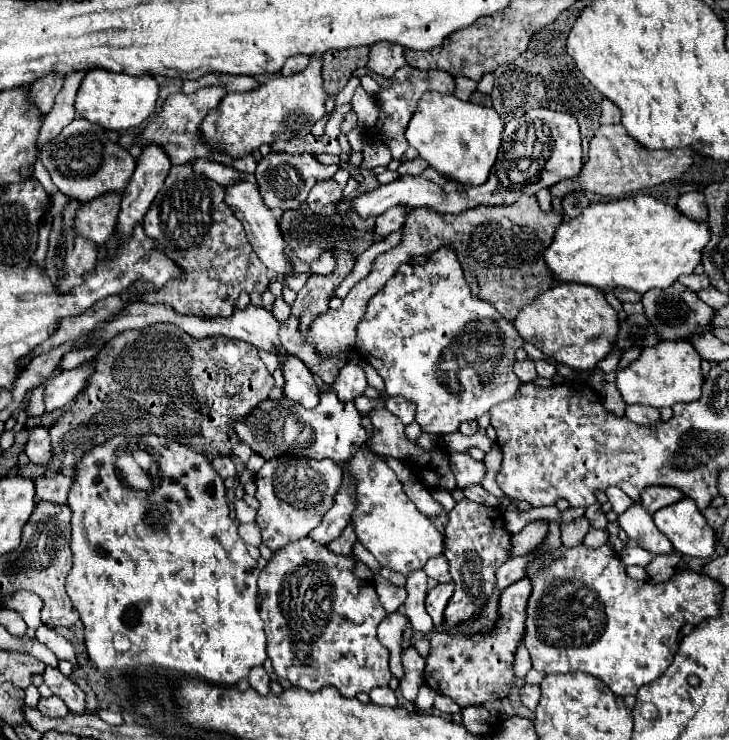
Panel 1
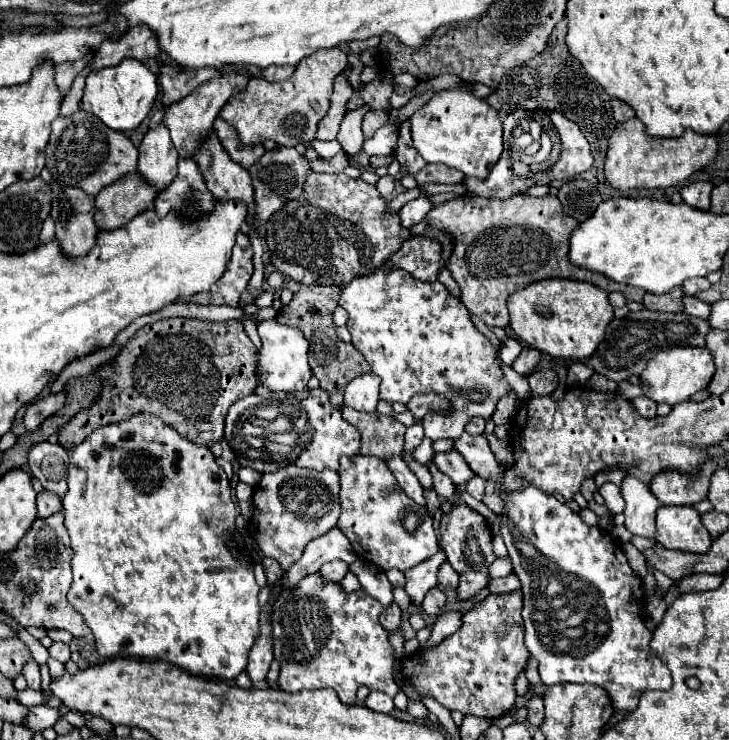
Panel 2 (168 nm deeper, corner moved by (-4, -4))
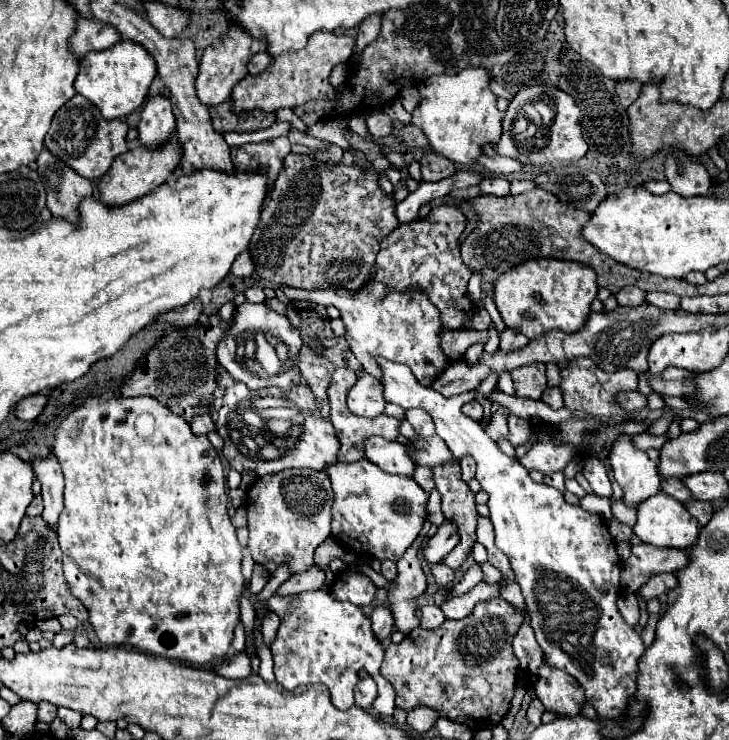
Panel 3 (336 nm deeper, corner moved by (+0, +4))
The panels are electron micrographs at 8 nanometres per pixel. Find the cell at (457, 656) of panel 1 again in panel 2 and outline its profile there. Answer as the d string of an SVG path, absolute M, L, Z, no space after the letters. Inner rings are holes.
M521 593L489 595L463 615L461 629L443 639L435 649L417 649L397 663L393 679L409 701L425 697L437 699L445 709L463 715L485 717L489 721L503 717L515 705L515 679L525 667L529 651L523 643Z

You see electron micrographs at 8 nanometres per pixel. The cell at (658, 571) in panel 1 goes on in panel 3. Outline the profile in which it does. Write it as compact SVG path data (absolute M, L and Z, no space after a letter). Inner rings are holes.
M647 543L631 545L631 557L623 563L623 589L635 593L653 575L685 569L689 559L689 551L685 549L655 547Z

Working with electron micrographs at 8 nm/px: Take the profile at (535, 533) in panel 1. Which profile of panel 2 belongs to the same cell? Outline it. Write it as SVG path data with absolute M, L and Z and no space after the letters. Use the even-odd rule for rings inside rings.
M505 557L505 559L495 559L495 563L491 565L489 575L491 575L491 579L495 579L495 577L509 575L511 571L513 571L513 567L511 567L511 559L509 559L509 557Z

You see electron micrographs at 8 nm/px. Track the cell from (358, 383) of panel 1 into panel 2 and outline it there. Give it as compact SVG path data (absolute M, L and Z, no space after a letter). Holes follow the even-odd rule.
M371 373L361 375L353 379L345 389L345 405L363 411L363 413L375 413L379 403L379 379Z

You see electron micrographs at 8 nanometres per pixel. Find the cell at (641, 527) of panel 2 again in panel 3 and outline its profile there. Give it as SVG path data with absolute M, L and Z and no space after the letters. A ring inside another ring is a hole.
M621 437L611 449L613 477L623 489L623 503L637 507L651 495L661 491L661 479L657 465L647 457L647 453L635 449L629 437Z

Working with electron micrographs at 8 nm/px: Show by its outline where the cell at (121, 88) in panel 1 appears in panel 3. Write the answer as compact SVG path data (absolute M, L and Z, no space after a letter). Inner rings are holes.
M119 41L109 49L91 51L79 61L79 75L75 79L75 89L79 95L87 97L95 107L99 107L105 119L119 119L137 111L149 93L149 85L157 75L155 61L139 43Z

